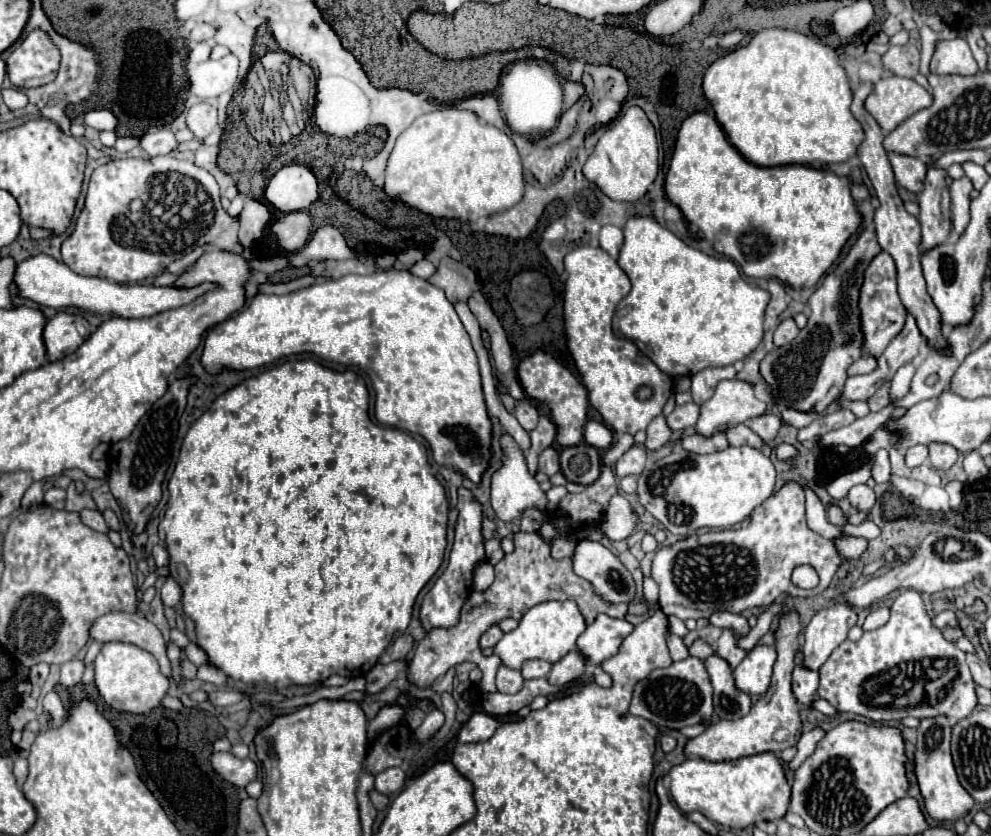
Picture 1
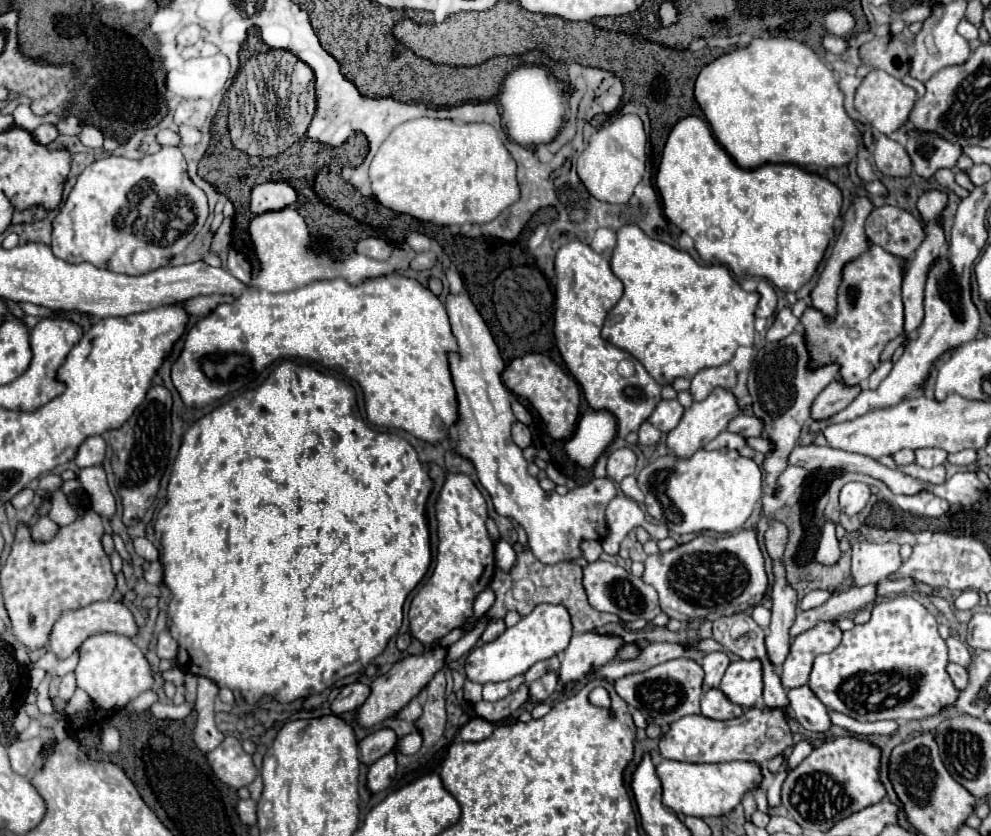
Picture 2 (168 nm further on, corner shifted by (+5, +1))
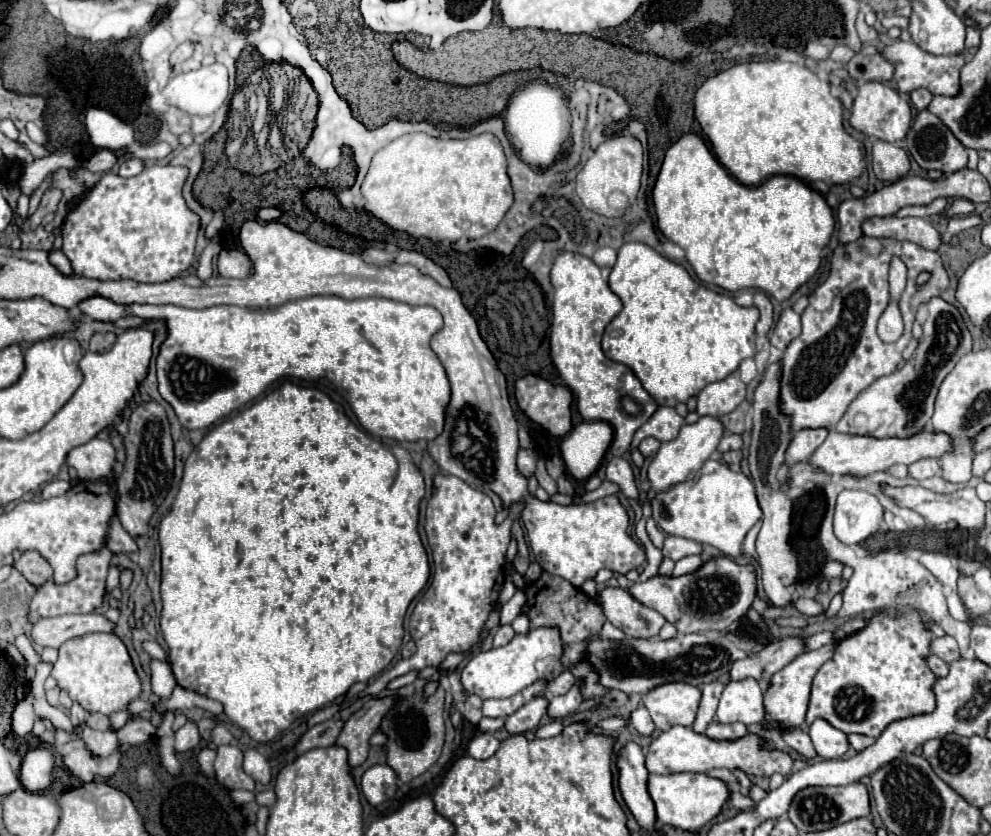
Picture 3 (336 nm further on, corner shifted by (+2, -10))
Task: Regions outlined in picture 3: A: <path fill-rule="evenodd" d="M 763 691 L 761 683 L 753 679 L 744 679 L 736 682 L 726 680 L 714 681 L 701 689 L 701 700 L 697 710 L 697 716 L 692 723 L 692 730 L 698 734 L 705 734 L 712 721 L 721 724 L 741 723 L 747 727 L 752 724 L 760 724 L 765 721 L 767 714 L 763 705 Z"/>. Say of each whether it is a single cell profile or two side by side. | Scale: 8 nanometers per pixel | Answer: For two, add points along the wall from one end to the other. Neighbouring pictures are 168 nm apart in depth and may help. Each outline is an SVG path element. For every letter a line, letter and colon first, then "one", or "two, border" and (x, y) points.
A: two, border (724, 682), (715, 711), (714, 717), (716, 719)

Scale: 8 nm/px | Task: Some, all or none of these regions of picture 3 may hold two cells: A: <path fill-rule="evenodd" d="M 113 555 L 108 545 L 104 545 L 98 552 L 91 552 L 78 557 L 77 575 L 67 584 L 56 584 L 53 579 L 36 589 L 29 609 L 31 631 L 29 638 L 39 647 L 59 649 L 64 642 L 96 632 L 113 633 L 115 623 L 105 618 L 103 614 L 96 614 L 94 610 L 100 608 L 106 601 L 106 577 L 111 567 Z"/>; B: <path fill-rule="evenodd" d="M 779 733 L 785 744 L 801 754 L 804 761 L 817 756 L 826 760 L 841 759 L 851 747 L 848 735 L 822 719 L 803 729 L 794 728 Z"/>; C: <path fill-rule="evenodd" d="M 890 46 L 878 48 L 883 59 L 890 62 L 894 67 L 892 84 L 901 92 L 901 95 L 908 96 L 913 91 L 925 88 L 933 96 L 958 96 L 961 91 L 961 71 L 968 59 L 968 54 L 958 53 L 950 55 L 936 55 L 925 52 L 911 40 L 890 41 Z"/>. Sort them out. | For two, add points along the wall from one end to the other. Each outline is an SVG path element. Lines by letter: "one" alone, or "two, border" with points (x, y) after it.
A: two, border (94, 612), (70, 612), (50, 617), (40, 617), (31, 623)
B: two, border (806, 728), (806, 733), (818, 755)
C: one

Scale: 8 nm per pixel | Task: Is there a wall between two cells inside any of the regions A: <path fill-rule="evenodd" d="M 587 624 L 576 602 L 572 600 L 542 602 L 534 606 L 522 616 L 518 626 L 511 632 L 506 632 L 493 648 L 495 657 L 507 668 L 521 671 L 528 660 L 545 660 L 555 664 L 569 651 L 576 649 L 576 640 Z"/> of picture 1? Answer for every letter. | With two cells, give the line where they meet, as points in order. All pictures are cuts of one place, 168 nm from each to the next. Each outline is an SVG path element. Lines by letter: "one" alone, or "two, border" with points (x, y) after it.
A: one

